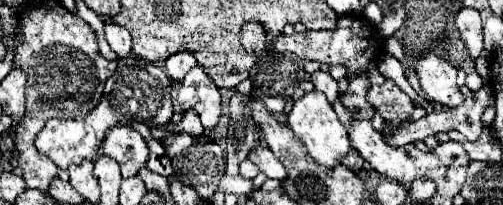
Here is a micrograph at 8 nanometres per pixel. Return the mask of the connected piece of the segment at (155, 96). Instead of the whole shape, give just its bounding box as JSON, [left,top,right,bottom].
[36,55,172,169]

